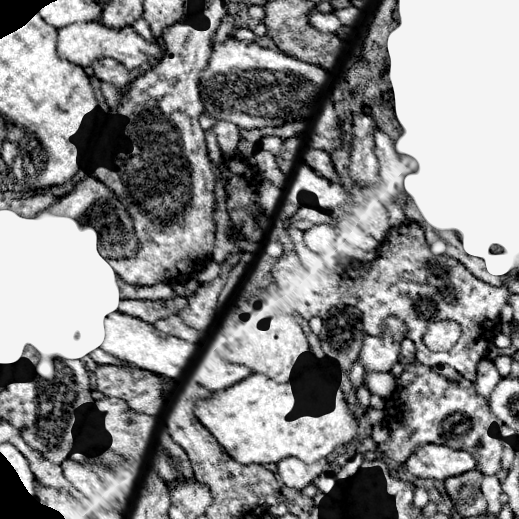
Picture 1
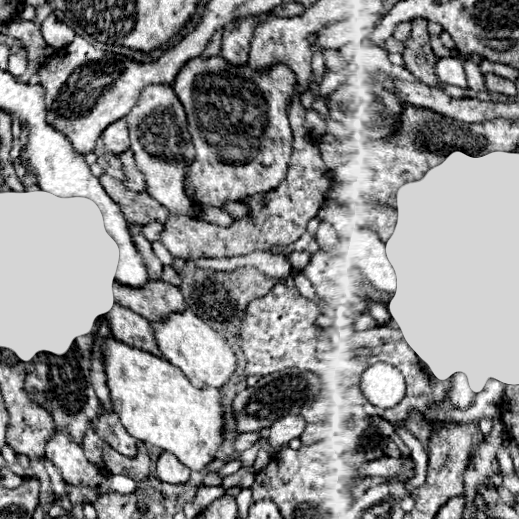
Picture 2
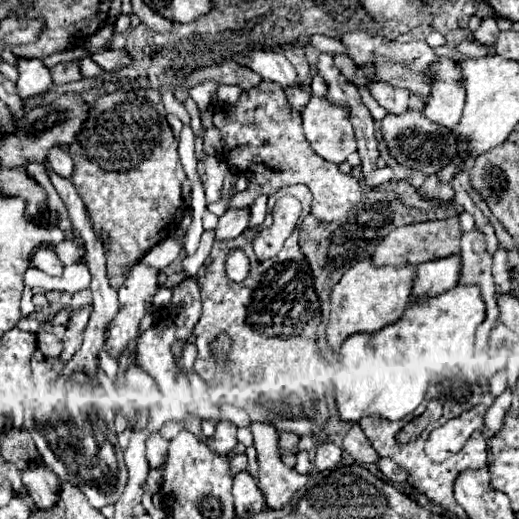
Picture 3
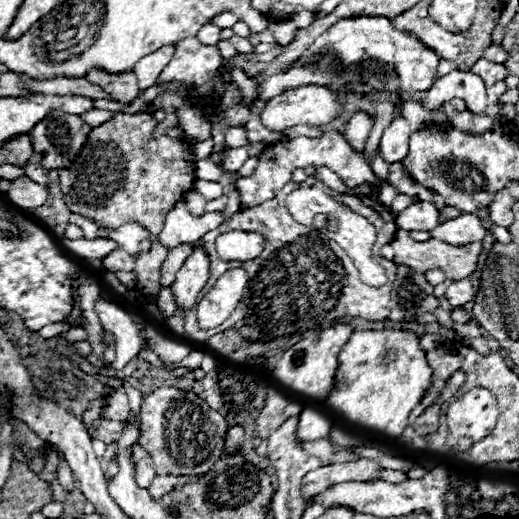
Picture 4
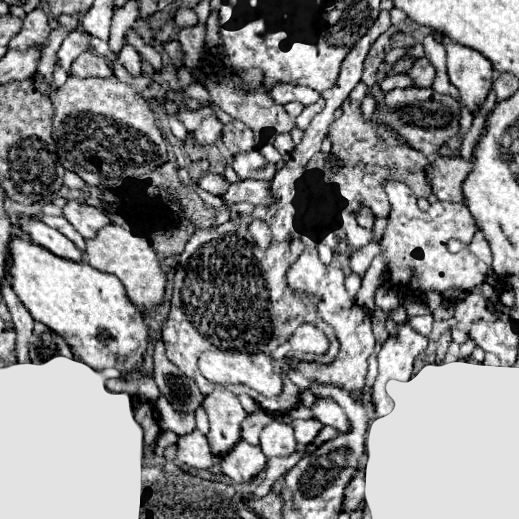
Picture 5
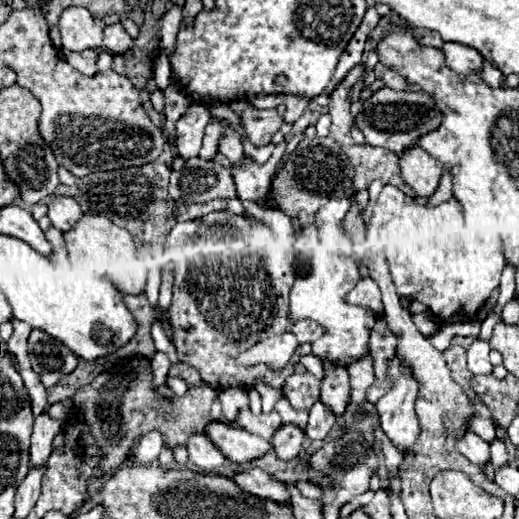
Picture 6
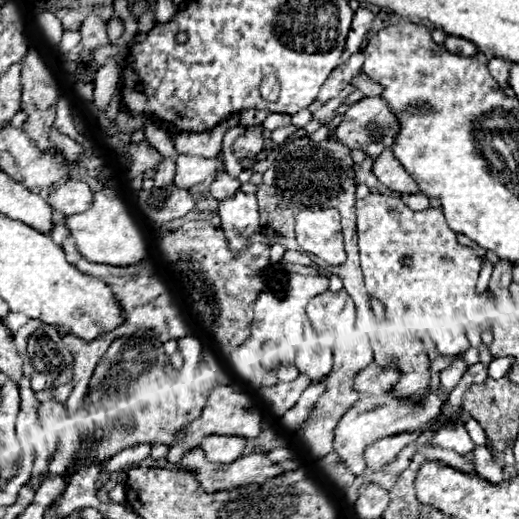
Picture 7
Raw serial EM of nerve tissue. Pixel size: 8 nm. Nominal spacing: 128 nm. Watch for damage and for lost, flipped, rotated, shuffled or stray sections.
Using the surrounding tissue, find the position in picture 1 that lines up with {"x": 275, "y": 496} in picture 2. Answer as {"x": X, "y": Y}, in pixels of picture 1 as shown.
{"x": 408, "y": 429}

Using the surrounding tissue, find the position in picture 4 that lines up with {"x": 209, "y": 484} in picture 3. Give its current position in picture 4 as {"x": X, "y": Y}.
{"x": 458, "y": 186}

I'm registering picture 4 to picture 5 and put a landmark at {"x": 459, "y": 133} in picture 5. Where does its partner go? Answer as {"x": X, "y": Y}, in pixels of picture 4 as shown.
{"x": 69, "y": 117}

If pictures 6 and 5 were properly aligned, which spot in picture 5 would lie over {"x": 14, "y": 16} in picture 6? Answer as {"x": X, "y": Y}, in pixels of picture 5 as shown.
{"x": 20, "y": 16}

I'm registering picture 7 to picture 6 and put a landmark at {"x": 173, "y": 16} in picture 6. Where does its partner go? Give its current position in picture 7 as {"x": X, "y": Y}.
{"x": 163, "y": 25}

